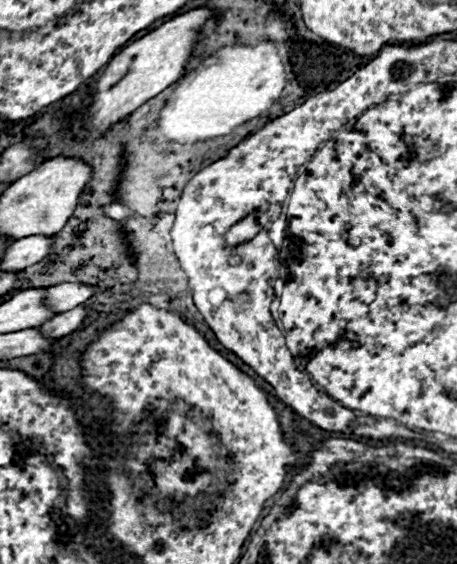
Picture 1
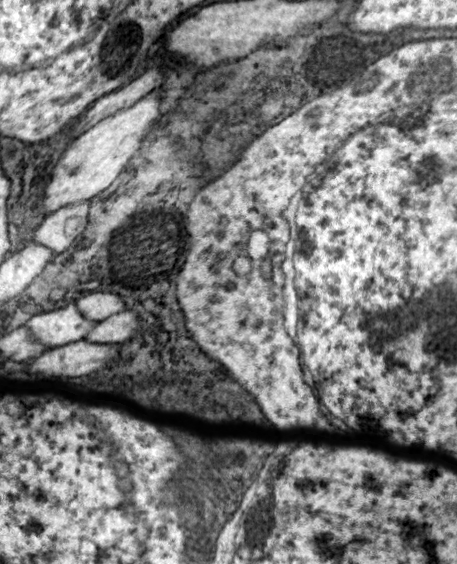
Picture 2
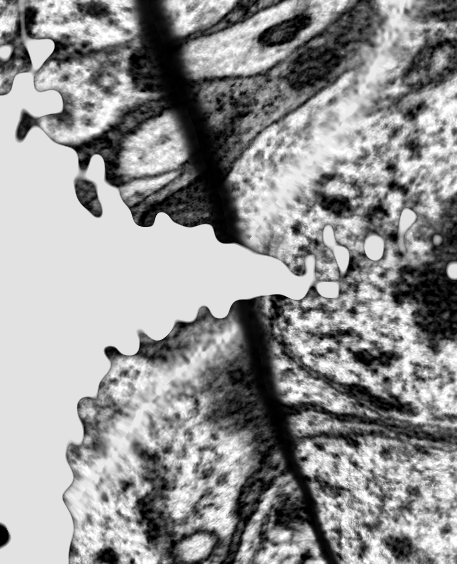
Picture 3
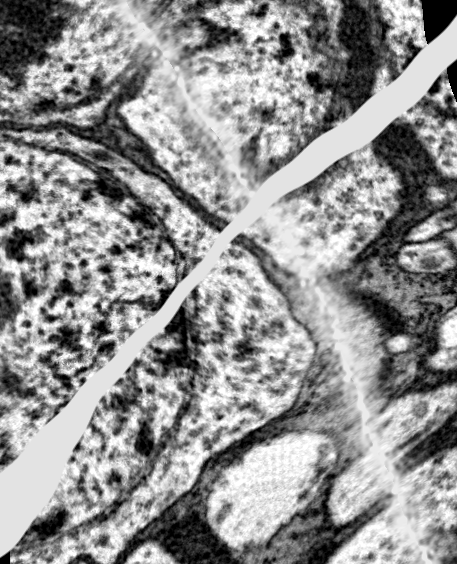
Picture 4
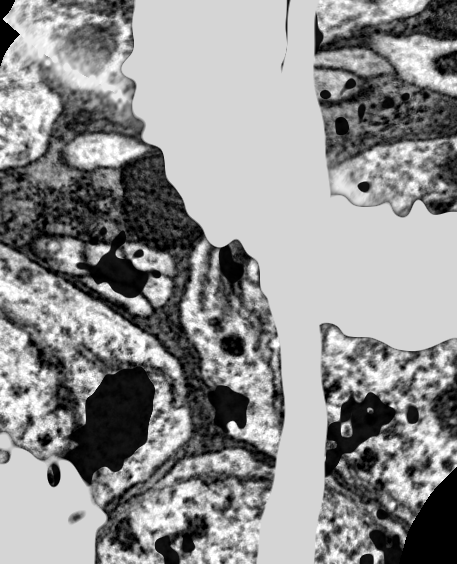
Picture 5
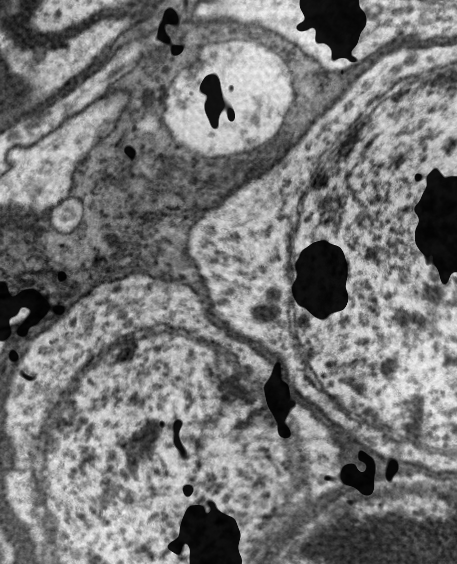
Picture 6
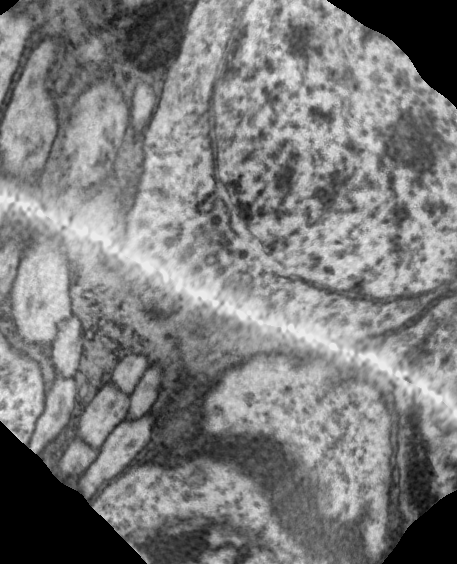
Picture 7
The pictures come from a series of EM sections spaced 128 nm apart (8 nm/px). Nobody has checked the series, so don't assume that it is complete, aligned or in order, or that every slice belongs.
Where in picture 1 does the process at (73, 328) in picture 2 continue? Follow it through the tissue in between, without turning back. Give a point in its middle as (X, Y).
(27, 309)

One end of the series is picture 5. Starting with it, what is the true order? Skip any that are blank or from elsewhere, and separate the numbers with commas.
5, 3, 2, 7, 1, 4, 6

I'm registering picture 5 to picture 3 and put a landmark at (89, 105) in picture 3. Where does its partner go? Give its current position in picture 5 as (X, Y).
(114, 48)

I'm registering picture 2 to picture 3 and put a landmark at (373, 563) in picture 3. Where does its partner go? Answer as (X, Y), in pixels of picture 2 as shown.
(373, 554)

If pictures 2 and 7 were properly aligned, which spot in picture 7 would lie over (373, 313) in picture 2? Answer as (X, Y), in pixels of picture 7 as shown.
(355, 195)

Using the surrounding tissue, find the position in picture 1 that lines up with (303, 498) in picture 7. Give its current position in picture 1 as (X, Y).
(148, 481)

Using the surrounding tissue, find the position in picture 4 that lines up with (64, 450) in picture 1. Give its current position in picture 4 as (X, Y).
(360, 89)

